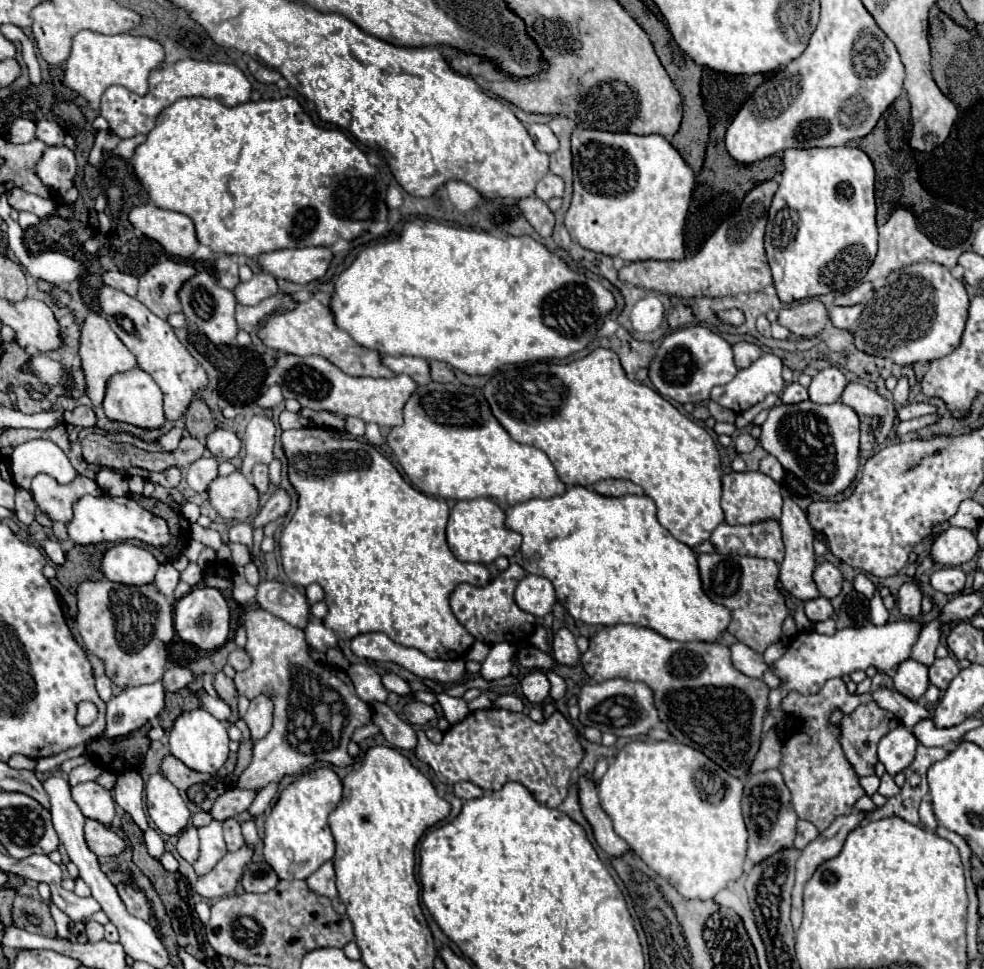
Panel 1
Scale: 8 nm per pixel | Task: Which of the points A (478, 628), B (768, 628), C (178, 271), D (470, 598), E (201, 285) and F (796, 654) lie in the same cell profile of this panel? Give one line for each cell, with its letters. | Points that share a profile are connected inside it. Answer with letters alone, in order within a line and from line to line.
A D
B
C
E
F

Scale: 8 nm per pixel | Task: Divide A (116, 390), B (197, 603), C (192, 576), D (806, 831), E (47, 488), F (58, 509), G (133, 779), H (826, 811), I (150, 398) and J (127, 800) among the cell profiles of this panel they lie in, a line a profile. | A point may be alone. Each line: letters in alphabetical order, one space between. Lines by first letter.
A I
B
C
D
E F
G J
H

